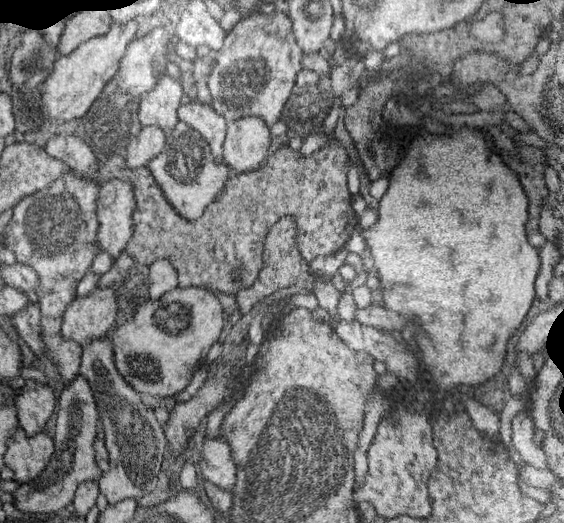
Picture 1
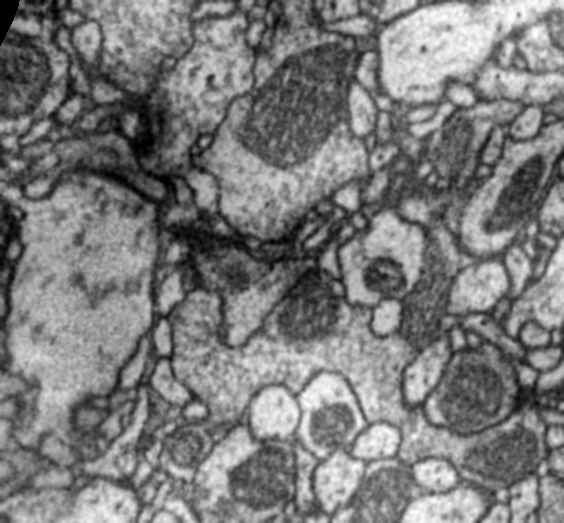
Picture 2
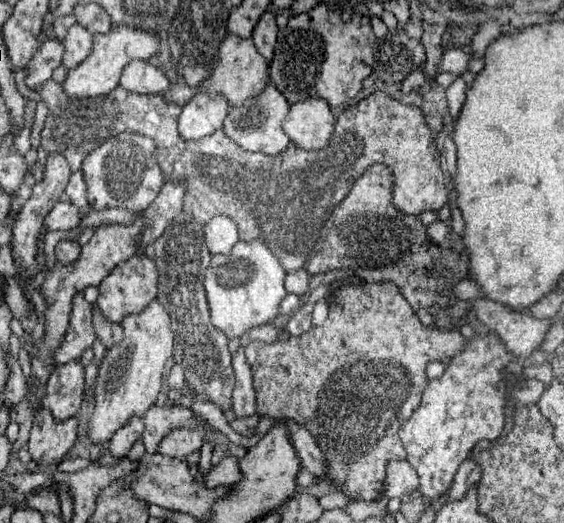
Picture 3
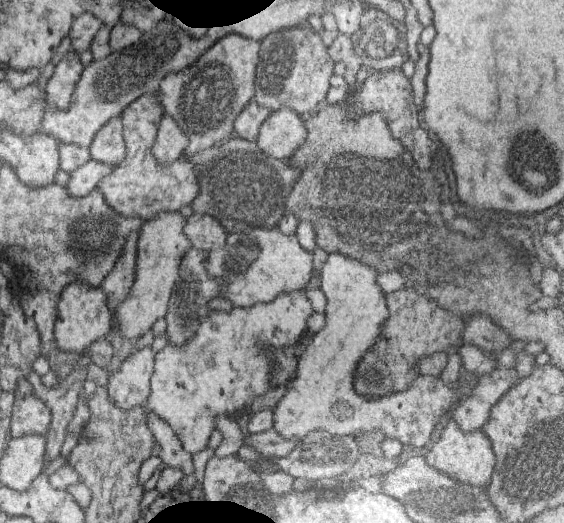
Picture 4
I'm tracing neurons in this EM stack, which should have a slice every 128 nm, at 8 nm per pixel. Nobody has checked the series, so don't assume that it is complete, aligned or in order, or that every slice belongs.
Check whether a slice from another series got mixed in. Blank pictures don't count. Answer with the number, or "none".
none

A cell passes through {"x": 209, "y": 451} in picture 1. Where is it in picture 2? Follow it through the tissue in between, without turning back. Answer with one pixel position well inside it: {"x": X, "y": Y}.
{"x": 362, "y": 113}

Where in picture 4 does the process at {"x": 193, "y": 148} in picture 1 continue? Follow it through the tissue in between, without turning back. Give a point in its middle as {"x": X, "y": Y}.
{"x": 248, "y": 123}

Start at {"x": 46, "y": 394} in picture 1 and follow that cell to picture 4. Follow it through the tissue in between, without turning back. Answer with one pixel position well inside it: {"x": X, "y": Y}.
{"x": 30, "y": 417}

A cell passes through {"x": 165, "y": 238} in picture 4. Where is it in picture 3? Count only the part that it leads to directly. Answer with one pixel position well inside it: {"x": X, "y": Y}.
{"x": 130, "y": 379}

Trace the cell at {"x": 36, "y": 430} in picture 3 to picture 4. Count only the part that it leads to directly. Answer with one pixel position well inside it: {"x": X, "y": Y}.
{"x": 22, "y": 464}

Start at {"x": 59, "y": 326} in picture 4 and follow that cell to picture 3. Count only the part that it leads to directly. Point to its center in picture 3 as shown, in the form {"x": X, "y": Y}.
{"x": 132, "y": 287}

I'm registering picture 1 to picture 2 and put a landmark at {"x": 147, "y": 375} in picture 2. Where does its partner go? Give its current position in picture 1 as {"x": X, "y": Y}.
{"x": 371, "y": 156}

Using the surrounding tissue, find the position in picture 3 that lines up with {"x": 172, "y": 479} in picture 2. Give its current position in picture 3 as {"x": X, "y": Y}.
{"x": 394, "y": 32}

